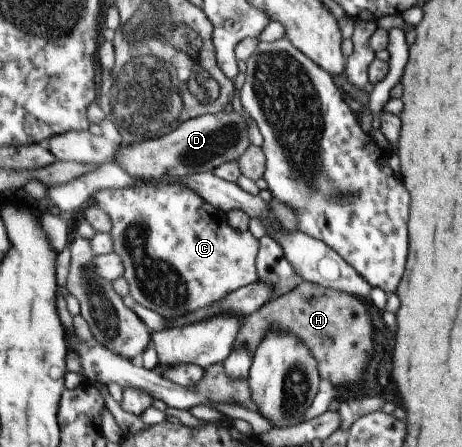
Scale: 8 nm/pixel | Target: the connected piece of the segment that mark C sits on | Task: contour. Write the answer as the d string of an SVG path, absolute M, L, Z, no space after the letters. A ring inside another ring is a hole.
M162 180L146 182L145 184L136 182L135 184L124 186L117 190L101 189L95 191L91 197L96 201L96 205L110 218L111 230L109 231L109 234L113 241L113 252L120 256L122 265L124 266L124 271L121 276L128 284L129 295L136 303L142 305L142 307L159 313L167 320L170 320L171 318L180 318L189 312L207 310L216 302L222 300L223 297L226 297L230 292L236 291L242 286L257 281L255 257L258 249L258 240L254 239L247 229L240 232L236 231L233 227L230 227L226 221L225 212L221 212L215 207L212 207L204 198L201 198L187 185L181 184L180 182L163 182Z

